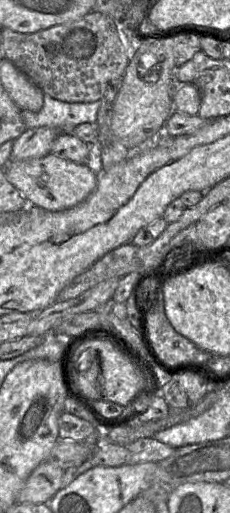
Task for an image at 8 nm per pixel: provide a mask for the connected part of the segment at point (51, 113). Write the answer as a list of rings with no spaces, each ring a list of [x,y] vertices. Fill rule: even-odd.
[[[44,94],[42,109],[37,112],[22,110],[27,129],[50,127],[59,133],[72,133],[82,123],[95,123],[100,100],[91,103],[67,103]]]

